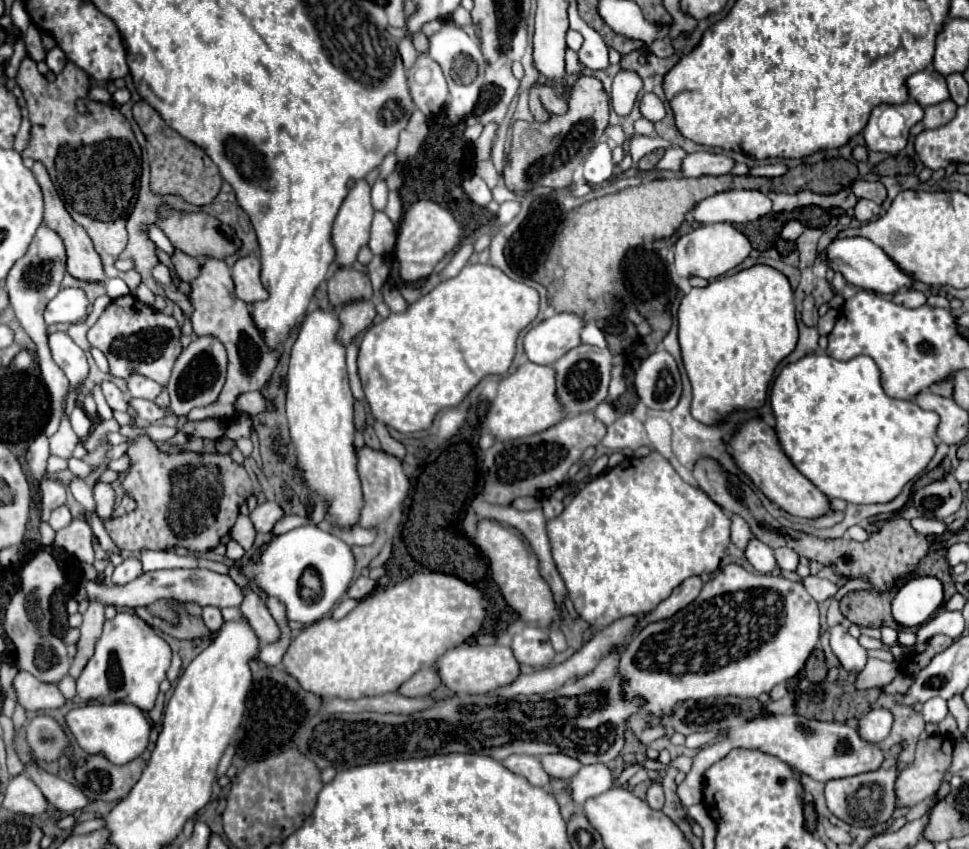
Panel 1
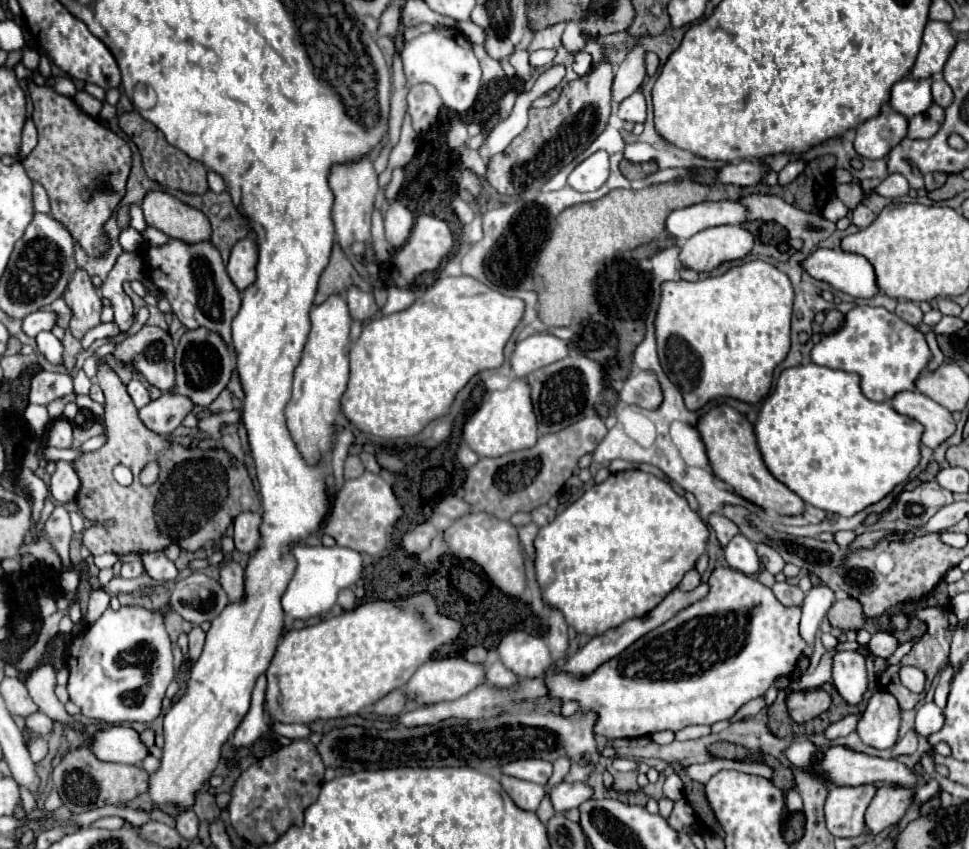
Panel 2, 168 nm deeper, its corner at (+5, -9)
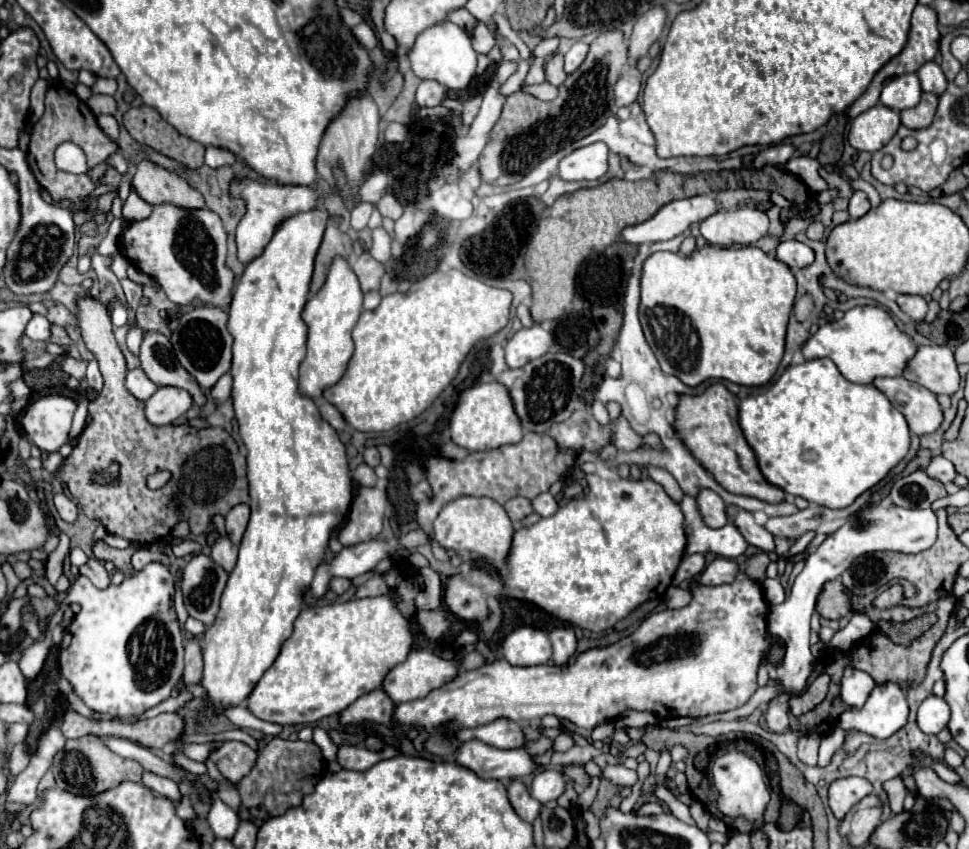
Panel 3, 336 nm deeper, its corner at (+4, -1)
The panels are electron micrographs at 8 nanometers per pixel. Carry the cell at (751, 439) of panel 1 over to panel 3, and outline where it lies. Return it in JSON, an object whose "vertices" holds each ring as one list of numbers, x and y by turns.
{"vertices":[[713,383,711,387,707,387,705,393,697,397,681,395,675,425,685,447,703,463,703,467,715,477,715,481,721,487,725,487,729,493,757,497,767,503,785,501,785,491,771,485,763,477,757,465,755,451,745,441,743,431,739,427,739,399,733,393,729,393,725,385]]}

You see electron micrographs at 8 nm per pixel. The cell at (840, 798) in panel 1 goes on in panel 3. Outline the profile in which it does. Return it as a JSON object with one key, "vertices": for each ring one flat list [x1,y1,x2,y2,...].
{"vertices":[[845,777,829,785,829,807,833,815,841,821,863,797,873,791,873,785,863,777]]}

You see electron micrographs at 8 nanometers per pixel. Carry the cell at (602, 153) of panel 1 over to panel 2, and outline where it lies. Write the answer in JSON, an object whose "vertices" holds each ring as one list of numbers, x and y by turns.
{"vertices":[[596,151,568,175,568,185,576,191,596,191,608,179,608,153]]}

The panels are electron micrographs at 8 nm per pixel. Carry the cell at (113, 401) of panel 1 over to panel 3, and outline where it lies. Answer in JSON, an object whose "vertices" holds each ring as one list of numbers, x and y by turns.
{"vertices":[[91,361,87,367,87,383,95,391,101,391,101,387,103,387,103,379,101,379,101,373,99,373,99,367,95,361]]}

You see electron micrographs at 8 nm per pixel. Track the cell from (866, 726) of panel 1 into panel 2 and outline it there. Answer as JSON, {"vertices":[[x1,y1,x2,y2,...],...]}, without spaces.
{"vertices":[[876,691,856,725,856,733,870,747,892,749,898,741,898,727,900,707,896,697,888,695,886,691]]}

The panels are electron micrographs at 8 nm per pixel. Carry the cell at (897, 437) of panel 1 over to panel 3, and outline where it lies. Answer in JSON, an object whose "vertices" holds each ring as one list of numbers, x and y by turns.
{"vertices":[[809,359,801,365,789,365,775,383,770,382,759,395,739,403,739,423,769,483,789,495,799,495,829,509,849,507,861,493,877,485,903,461,911,445,909,425,901,411,875,385,847,381,831,359]]}

